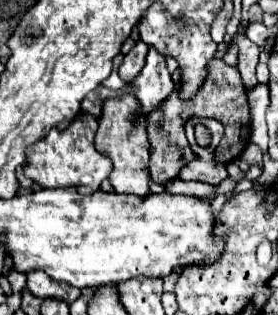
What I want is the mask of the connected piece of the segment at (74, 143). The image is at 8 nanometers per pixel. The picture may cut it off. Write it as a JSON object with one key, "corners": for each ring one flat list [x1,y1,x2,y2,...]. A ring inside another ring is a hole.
{"corners":[[79,115,63,133,53,129,45,141,35,143,27,149,29,165,25,167,25,177,35,181,43,189,55,187,75,187,81,195,91,195,99,191,101,183,111,173,111,161,95,149,95,129,97,121,87,115]]}

